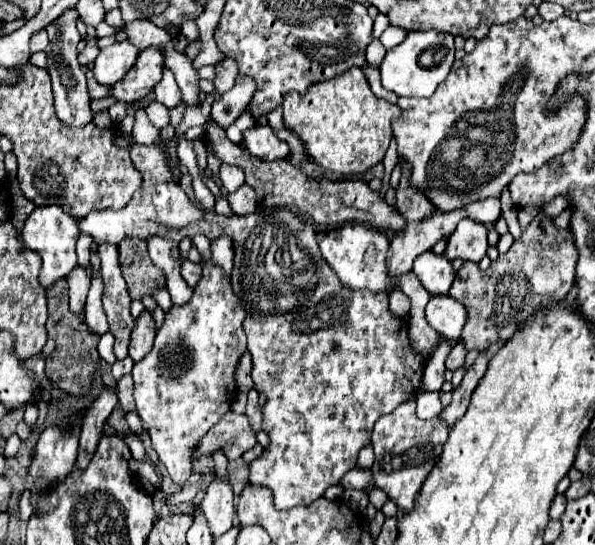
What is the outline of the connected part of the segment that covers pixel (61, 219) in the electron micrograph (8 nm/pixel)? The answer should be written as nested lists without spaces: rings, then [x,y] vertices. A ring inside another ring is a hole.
[[[34,208],[34,212],[28,216],[28,220],[24,224],[22,240],[24,240],[26,248],[40,254],[40,258],[42,258],[42,270],[40,270],[38,280],[44,288],[66,278],[68,272],[76,266],[74,246],[76,246],[78,236],[80,236],[78,222],[72,216],[66,216],[66,212],[62,212],[62,208]]]

